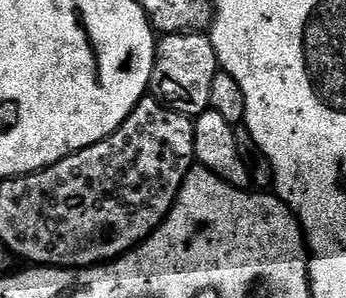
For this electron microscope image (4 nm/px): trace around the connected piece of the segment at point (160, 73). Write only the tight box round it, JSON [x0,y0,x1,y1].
[149,32,219,118]

